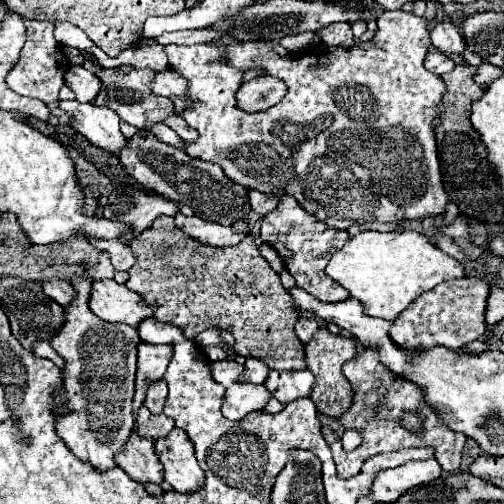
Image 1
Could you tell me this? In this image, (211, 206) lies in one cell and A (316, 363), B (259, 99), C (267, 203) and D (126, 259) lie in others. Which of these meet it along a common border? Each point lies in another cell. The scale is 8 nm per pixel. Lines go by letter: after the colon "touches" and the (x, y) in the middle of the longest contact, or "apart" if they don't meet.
A: apart
B: apart
C: touches (249, 201)
D: apart

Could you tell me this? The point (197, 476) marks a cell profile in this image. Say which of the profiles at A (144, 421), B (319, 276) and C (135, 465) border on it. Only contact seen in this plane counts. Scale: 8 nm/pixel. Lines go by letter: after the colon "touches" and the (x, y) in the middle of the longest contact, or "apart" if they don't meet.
A: touches (165, 436)
B: apart
C: touches (159, 460)

